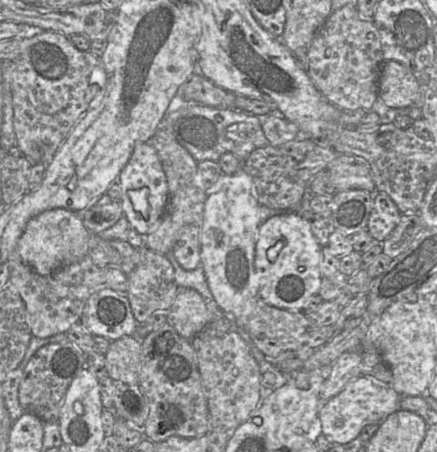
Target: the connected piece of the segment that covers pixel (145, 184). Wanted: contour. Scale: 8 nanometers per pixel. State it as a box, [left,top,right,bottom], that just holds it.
[117,142,168,235]

